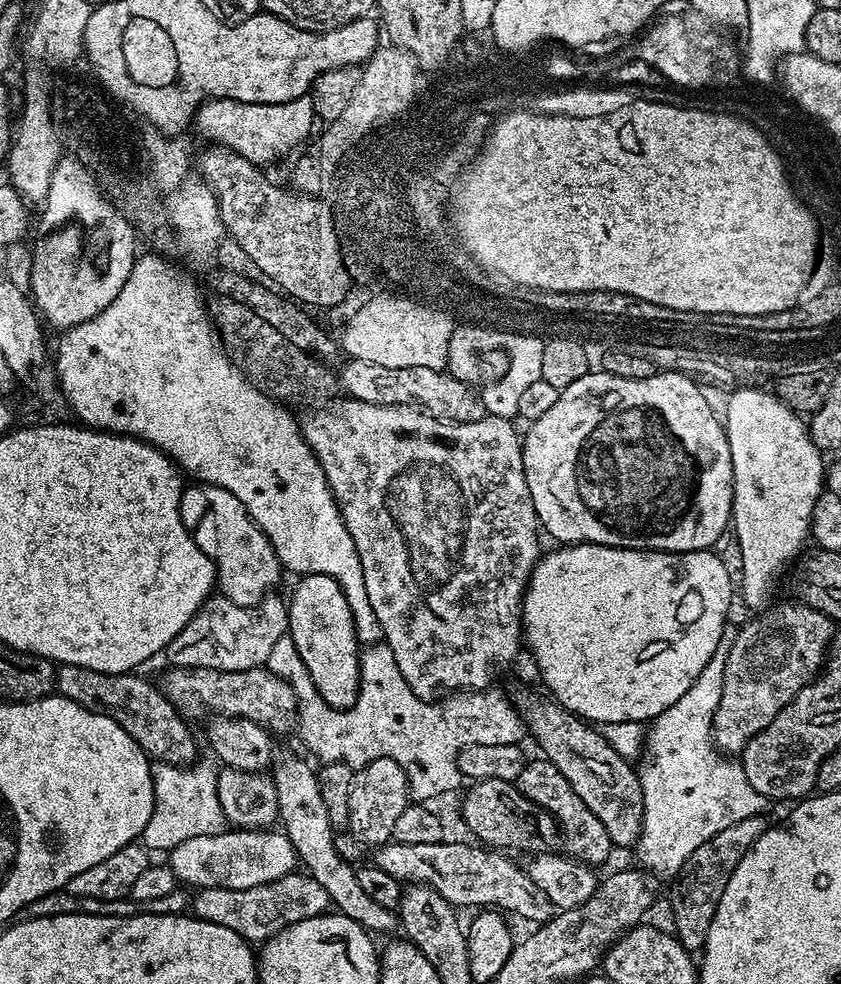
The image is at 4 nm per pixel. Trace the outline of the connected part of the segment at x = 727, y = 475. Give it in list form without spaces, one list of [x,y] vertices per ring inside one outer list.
[[[589,371],[582,378],[578,378],[578,382],[570,382],[570,386],[560,389],[560,397],[554,402],[554,406],[550,406],[550,410],[546,410],[546,414],[542,414],[542,418],[531,421],[532,428],[522,436],[522,466],[526,474],[526,486],[530,490],[530,498],[534,502],[534,510],[536,511],[536,519],[539,527],[545,533],[556,539],[561,545],[566,544],[605,544],[606,546],[614,546],[615,548],[647,548],[653,552],[703,552],[713,547],[712,543],[723,534],[729,531],[730,521],[732,518],[732,459],[730,458],[730,446],[728,445],[728,435],[724,433],[724,425],[718,412],[708,405],[708,400],[704,397],[704,392],[695,384],[697,382],[691,375],[683,372],[658,371],[653,376],[646,378],[622,378],[614,374],[606,372]]]

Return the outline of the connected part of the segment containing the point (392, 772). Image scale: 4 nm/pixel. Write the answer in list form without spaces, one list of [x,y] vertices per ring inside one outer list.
[[[378,758],[365,764],[363,768],[355,769],[352,774],[350,822],[347,831],[352,832],[354,838],[358,838],[366,846],[389,843],[394,834],[394,825],[409,802],[408,779],[398,762],[390,758]]]

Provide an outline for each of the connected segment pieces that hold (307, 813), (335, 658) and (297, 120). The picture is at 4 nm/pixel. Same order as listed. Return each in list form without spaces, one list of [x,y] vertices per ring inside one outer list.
[[[294,756],[279,757],[272,770],[278,797],[278,820],[295,848],[297,859],[307,875],[312,876],[326,890],[329,903],[341,915],[358,922],[374,934],[397,931],[399,915],[393,909],[380,906],[367,897],[358,883],[357,869],[338,857],[333,840],[336,829],[330,826],[326,806],[322,804],[316,773],[314,768],[311,769],[302,759]]]
[[[310,574],[297,579],[296,589],[292,597],[287,597],[288,630],[287,635],[294,638],[294,646],[298,646],[298,654],[318,690],[318,694],[331,708],[345,709],[358,695],[358,673],[360,671],[360,653],[356,639],[356,623],[352,617],[350,606],[346,602],[346,594],[342,586],[334,578],[326,574]]]
[[[311,95],[299,96],[281,104],[247,104],[241,100],[225,100],[223,98],[209,98],[200,105],[194,117],[195,127],[200,127],[202,135],[213,145],[229,148],[231,152],[238,153],[250,163],[257,166],[272,166],[287,154],[291,148],[296,148],[308,136],[314,121],[314,109]]]

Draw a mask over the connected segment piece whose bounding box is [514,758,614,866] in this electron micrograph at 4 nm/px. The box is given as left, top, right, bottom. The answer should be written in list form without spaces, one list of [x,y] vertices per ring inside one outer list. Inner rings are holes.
[[[543,758],[529,759],[514,783],[523,796],[545,808],[556,819],[562,833],[562,844],[568,847],[566,852],[571,859],[589,866],[597,866],[596,864],[602,863],[614,852],[612,839],[606,834],[606,826],[602,826],[602,822],[594,818],[590,806],[586,806],[586,802],[582,802],[582,798],[574,794],[574,786],[570,786],[570,782],[562,778],[562,770],[558,770],[558,766]]]

